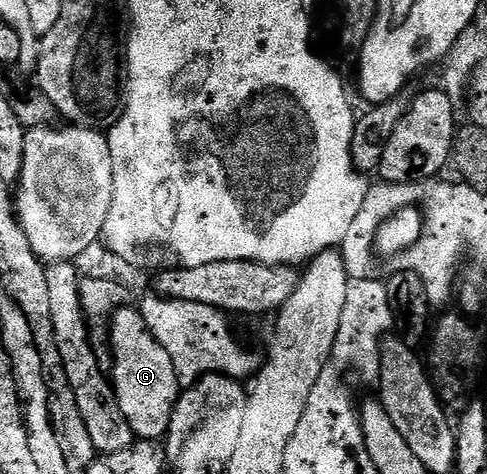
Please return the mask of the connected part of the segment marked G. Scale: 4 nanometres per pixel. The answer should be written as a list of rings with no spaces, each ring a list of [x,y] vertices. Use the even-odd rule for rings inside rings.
[[[137,307],[120,308],[113,314],[111,320],[111,340],[113,343],[111,384],[117,396],[119,411],[123,411],[134,438],[142,441],[157,441],[164,438],[169,431],[171,415],[177,406],[177,398],[183,392],[183,386],[177,379],[175,363],[171,363],[171,355],[167,355],[167,351],[163,351],[163,347],[151,335],[141,310]]]

